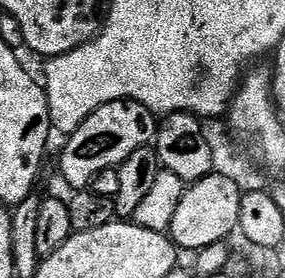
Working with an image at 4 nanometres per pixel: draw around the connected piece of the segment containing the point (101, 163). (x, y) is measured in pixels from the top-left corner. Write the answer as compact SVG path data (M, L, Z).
M119 99L99 107L73 135L67 136L64 152L60 155L60 175L72 189L88 189L103 171L111 172L122 165L134 149L149 146L155 140L157 116L146 105L133 99Z

